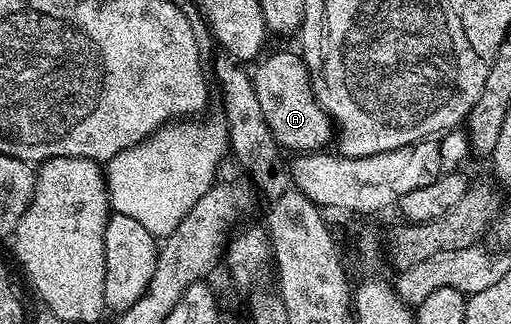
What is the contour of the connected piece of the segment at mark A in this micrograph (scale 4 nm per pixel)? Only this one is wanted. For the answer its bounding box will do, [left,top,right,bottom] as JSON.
[252,50,336,153]

